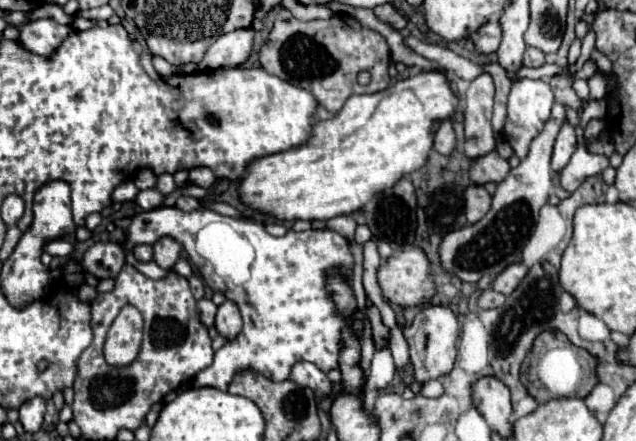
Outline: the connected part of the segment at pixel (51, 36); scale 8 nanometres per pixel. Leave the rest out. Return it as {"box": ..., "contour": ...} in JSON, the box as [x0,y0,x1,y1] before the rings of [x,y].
{"box":[19,19,71,57],"contour":[[[37,19],[33,23],[27,23],[21,27],[19,43],[27,47],[27,51],[39,55],[39,57],[51,57],[59,43],[71,33],[71,27],[59,25],[53,19]]]}

